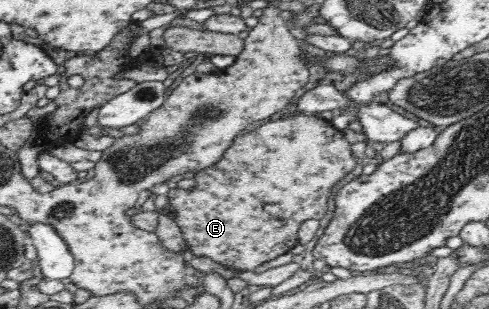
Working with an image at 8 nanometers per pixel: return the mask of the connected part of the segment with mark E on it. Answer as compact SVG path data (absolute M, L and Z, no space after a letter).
M291 116L290 118L279 120L268 120L261 124L258 128L246 134L234 138L233 145L227 149L219 163L215 163L209 169L203 169L196 174L197 188L194 191L187 192L183 189L175 188L169 191L169 203L171 203L178 212L178 227L180 228L183 238L188 243L188 249L193 251L195 257L211 258L219 266L224 267L224 270L231 268L233 270L254 271L257 267L264 263L273 261L298 245L298 230L300 226L309 219L322 220L329 212L329 195L331 189L343 179L347 177L353 167L357 165L356 159L353 157L350 143L344 138L344 135L339 129L335 129L329 122L325 120L312 118L309 116Z

